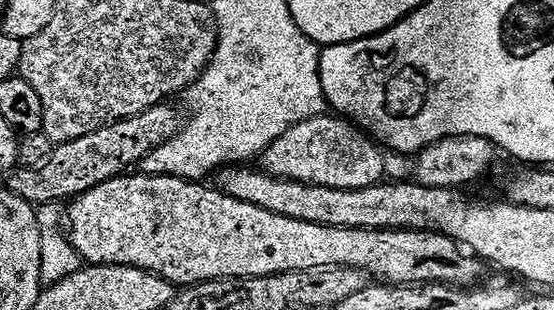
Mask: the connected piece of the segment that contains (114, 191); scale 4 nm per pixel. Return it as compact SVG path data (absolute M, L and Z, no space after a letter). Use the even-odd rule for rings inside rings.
M134 172L78 195L69 206L68 237L79 259L91 266L135 266L166 278L178 288L197 286L199 282L272 278L297 270L337 266L362 270L379 283L397 287L442 283L467 288L483 277L483 263L477 257L467 256L458 243L443 234L429 230L357 230L308 224L288 216L276 216L264 208L256 208L256 204L244 204L217 188L209 190L206 184L186 182L183 178L153 178L151 174Z

